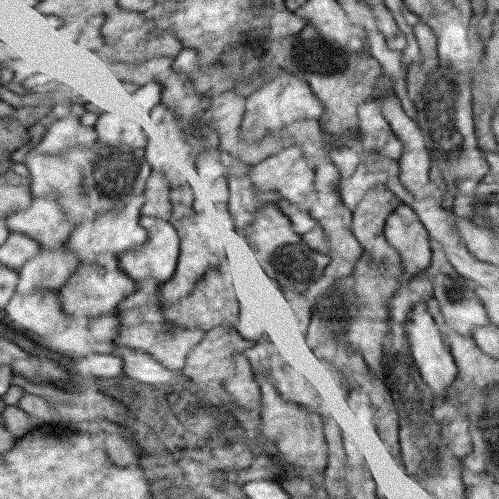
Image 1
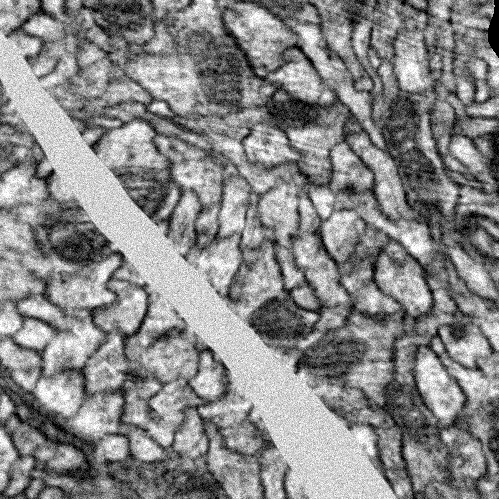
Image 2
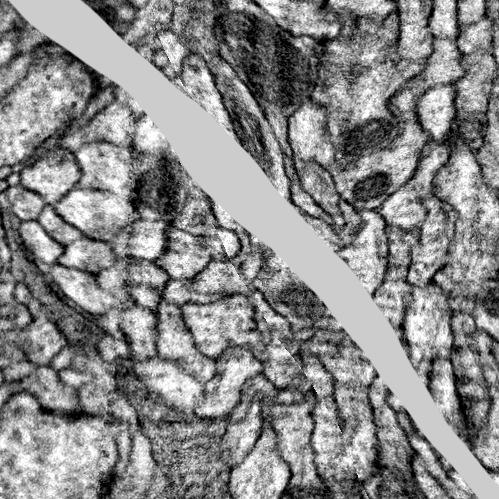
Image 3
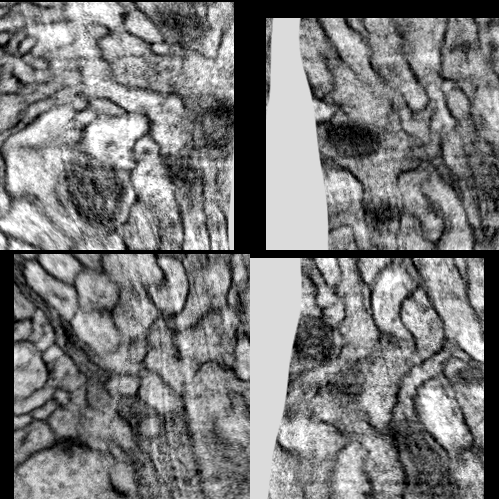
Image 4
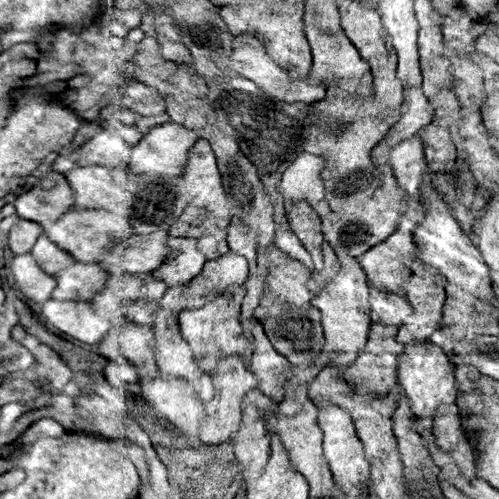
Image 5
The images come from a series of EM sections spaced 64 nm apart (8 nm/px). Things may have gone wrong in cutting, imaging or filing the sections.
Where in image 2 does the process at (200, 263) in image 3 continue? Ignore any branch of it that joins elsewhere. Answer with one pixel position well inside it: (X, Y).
(126, 315)

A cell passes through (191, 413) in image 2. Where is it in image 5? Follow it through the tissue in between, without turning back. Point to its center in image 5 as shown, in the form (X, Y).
(253, 448)

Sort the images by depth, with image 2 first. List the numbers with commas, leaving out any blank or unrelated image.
2, 1, 4, 5, 3

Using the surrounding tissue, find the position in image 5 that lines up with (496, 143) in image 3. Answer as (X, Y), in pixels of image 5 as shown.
(469, 194)

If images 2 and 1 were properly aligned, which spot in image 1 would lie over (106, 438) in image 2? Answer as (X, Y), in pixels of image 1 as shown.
(92, 356)

